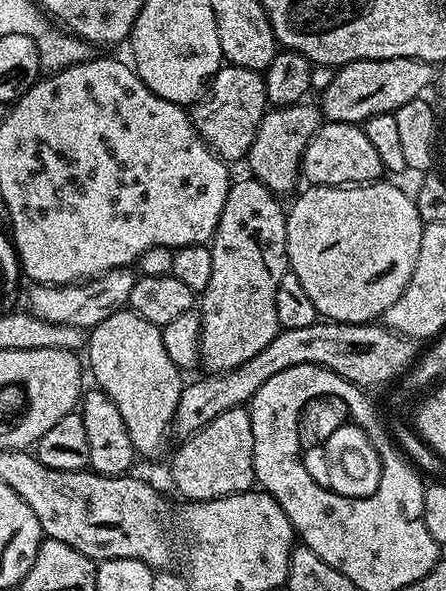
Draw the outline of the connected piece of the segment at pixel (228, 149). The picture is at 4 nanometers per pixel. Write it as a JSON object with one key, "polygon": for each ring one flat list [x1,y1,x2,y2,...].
{"polygon":[[226,63,211,80,205,96,193,106,192,120,202,142,223,161,233,163,249,154,267,108,265,76,257,69]]}

